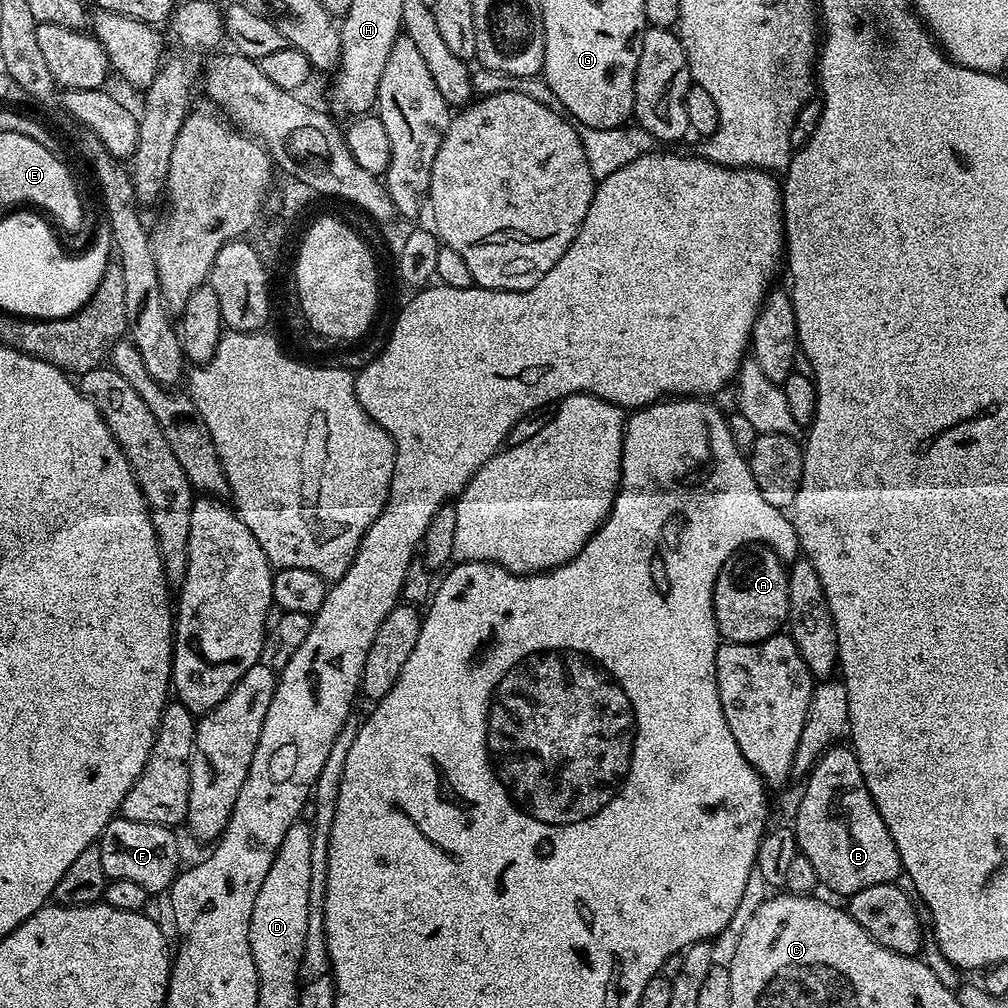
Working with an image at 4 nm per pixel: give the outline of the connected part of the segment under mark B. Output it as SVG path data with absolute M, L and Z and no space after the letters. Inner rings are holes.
M833 746L821 754L820 760L808 772L804 781L804 793L800 796L800 805L796 808L796 847L799 855L810 858L814 865L814 874L818 874L820 884L830 891L837 892L841 898L853 896L858 890L866 890L866 886L891 884L902 876L902 865L898 846L894 846L894 838L890 838L890 830L886 830L886 822L882 822L882 814L878 814L878 806L874 806L874 798L870 798L870 790L866 790L866 782L862 778L862 770L858 766L858 758L851 747Z

